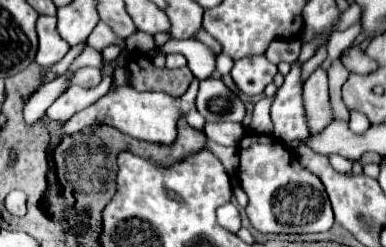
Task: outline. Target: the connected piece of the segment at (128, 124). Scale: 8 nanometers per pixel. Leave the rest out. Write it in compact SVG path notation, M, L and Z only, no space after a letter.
M197 78L193 79L189 90L183 94L183 96L169 96L165 92L161 94L149 94L149 92L137 92L129 86L121 86L109 94L105 94L103 98L99 98L95 104L91 104L89 108L73 114L63 126L61 126L61 132L59 132L59 140L63 140L65 136L71 136L79 130L83 130L85 126L95 126L95 124L107 124L107 126L113 126L117 128L119 132L131 136L131 138L137 138L137 140L145 140L145 142L151 142L151 144L173 144L175 138L177 138L177 120L179 118L185 118L186 121L190 121L190 126L203 130L205 126L205 119L201 114L197 114L197 108L195 108L195 96L197 96L200 81Z

